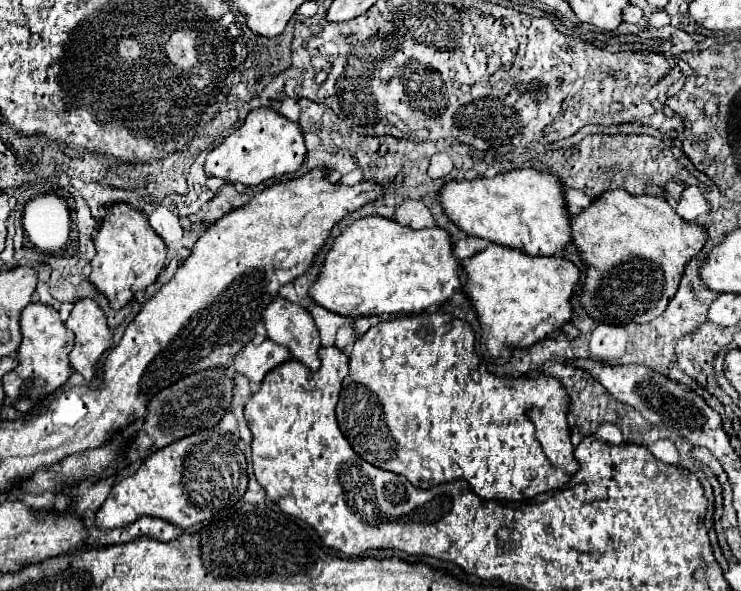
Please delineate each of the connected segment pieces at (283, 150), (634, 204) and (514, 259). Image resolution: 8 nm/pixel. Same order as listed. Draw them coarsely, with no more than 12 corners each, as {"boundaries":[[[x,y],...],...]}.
{"boundaries":[[[269,108],[209,152],[205,174],[253,188],[301,168],[297,122]],[[607,190],[571,216],[593,320],[655,320],[707,230]],[[489,244],[461,290],[497,366],[573,314],[579,268]]]}

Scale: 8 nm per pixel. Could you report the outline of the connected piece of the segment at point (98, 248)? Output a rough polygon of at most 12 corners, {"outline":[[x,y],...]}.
{"outline":[[137,208],[107,210],[89,280],[123,308],[167,246]]}

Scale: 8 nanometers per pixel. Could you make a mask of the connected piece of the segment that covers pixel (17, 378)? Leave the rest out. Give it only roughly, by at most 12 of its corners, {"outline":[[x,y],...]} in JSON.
{"outline":[[23,308],[11,406],[29,412],[67,382],[73,332],[55,308]]}

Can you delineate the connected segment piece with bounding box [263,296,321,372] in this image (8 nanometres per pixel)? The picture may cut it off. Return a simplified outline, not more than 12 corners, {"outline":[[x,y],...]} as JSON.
{"outline":[[279,296],[263,322],[309,370],[321,338],[309,310]]}

